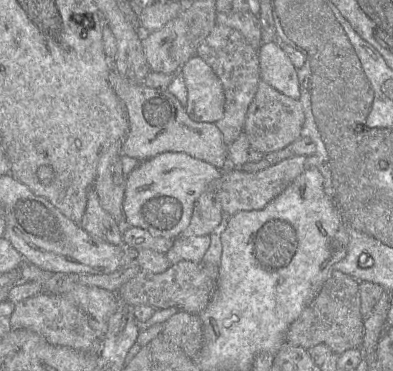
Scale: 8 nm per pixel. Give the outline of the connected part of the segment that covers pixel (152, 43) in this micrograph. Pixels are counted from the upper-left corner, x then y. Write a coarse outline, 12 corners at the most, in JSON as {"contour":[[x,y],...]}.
{"contour":[[175,17],[162,28],[141,32],[150,70],[175,74],[170,48],[176,37]]}

